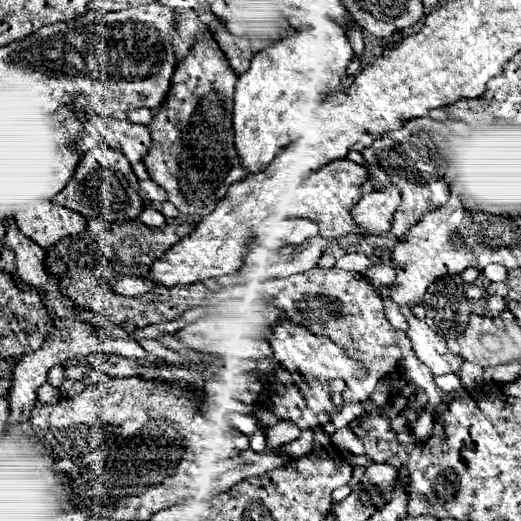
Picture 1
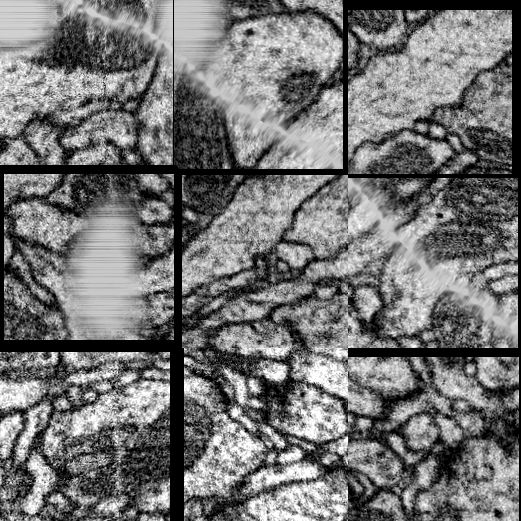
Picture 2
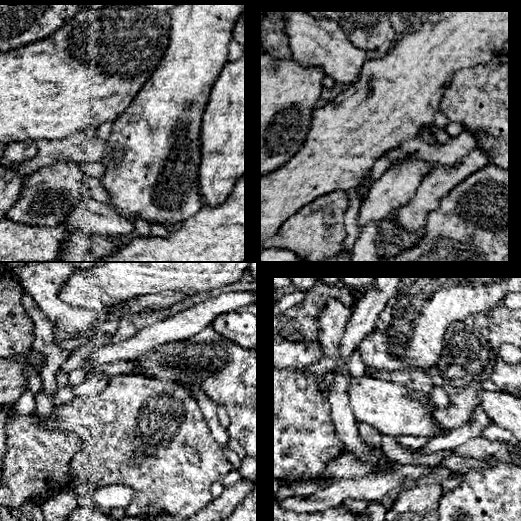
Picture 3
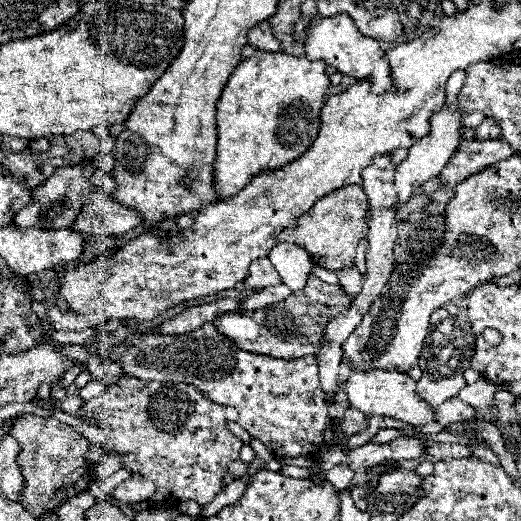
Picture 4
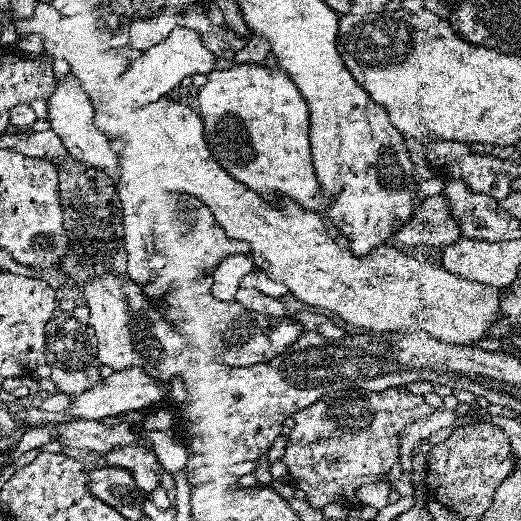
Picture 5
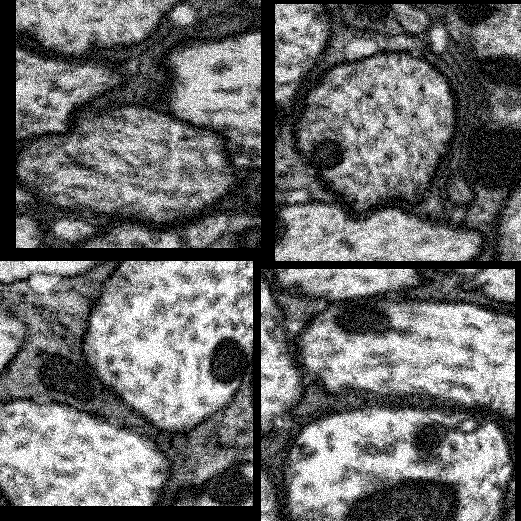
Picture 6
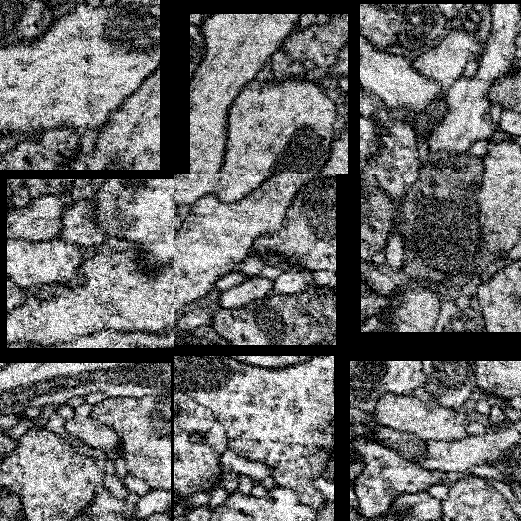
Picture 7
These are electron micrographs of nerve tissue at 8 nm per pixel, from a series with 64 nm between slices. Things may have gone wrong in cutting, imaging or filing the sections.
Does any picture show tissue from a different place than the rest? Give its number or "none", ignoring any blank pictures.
6

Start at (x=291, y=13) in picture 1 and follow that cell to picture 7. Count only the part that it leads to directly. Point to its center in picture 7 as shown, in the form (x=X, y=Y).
(x=393, y=78)

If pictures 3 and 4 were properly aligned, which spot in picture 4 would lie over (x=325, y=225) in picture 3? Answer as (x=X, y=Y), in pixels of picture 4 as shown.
(x=342, y=222)

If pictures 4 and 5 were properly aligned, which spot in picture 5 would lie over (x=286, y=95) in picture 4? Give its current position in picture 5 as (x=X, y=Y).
(x=236, y=102)

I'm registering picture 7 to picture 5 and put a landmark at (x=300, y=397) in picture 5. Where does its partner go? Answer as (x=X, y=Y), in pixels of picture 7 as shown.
(x=208, y=398)

